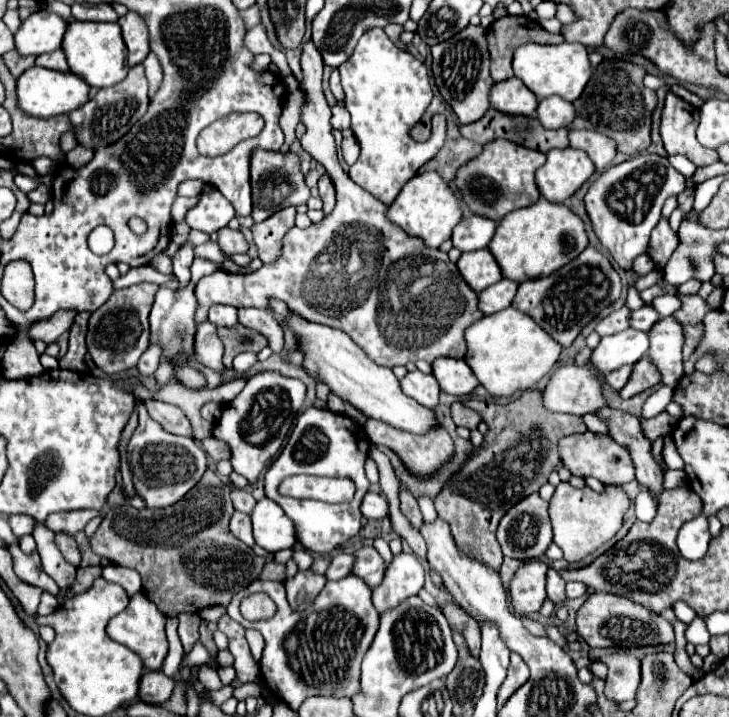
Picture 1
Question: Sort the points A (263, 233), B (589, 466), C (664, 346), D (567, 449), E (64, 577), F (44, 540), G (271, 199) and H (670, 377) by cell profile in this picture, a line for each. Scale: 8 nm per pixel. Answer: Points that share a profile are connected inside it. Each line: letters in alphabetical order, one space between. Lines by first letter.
A
B D
C H
E F
G

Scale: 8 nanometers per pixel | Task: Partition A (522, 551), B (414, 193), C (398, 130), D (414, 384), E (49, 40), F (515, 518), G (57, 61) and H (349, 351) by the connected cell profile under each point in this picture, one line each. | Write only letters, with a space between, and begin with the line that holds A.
A F
B
C
D
E
G
H

